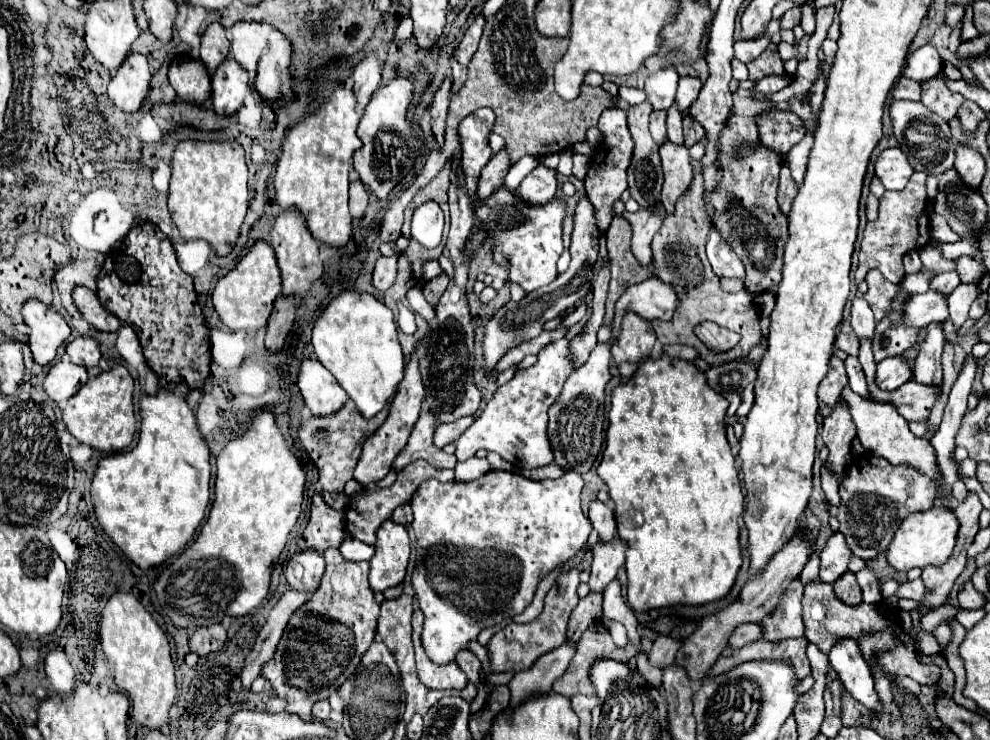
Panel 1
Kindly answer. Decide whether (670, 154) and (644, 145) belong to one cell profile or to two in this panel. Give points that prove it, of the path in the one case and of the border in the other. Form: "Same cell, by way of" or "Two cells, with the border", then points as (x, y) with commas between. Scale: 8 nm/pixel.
Two cells, with the border (658, 203), (660, 193), (662, 190), (662, 185), (664, 182), (664, 174), (659, 154), (659, 147)

